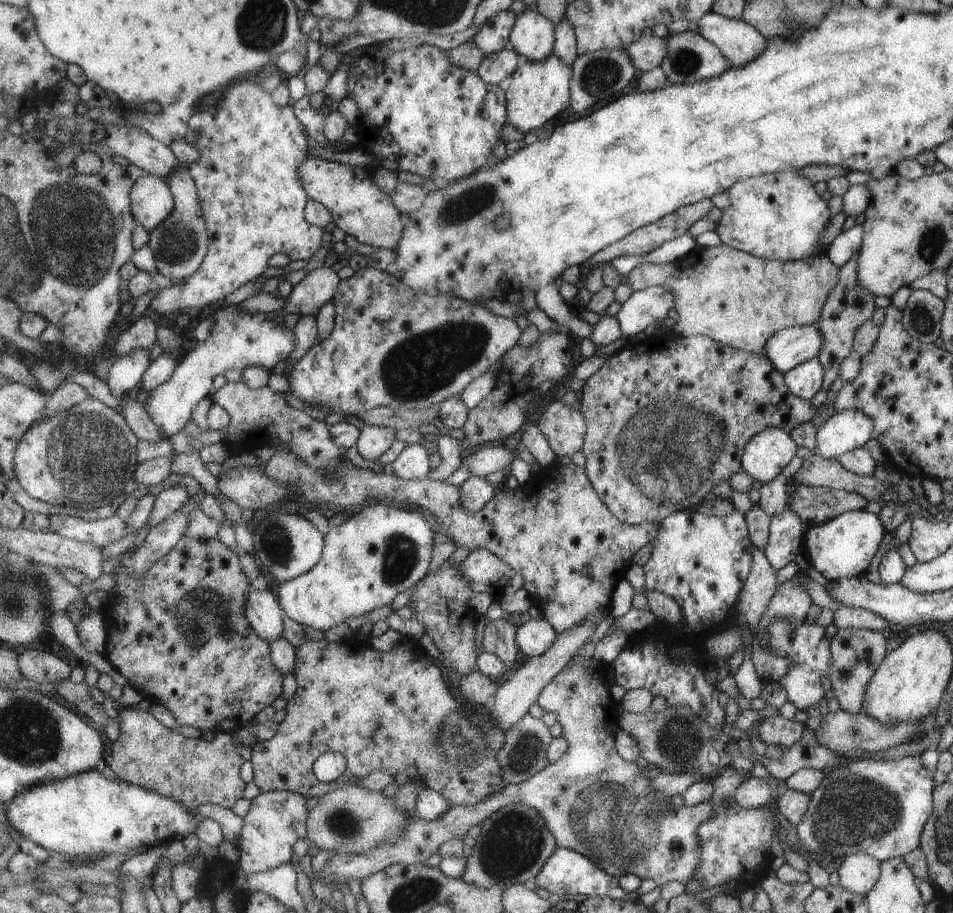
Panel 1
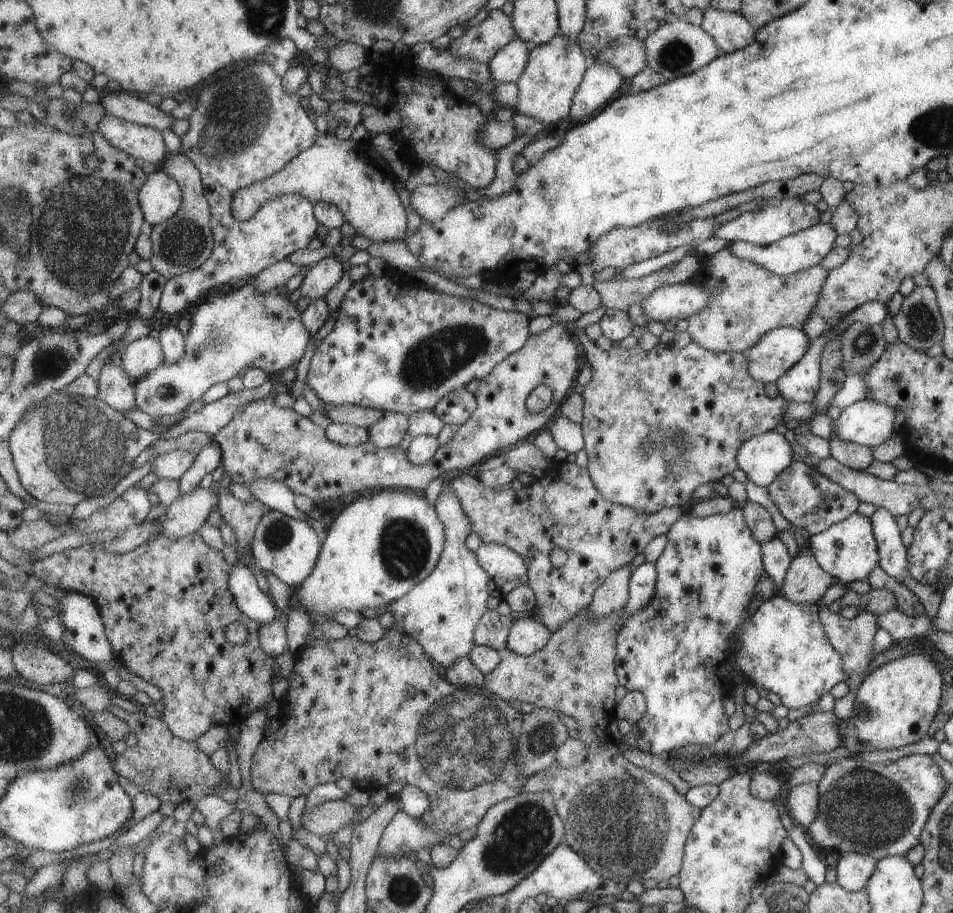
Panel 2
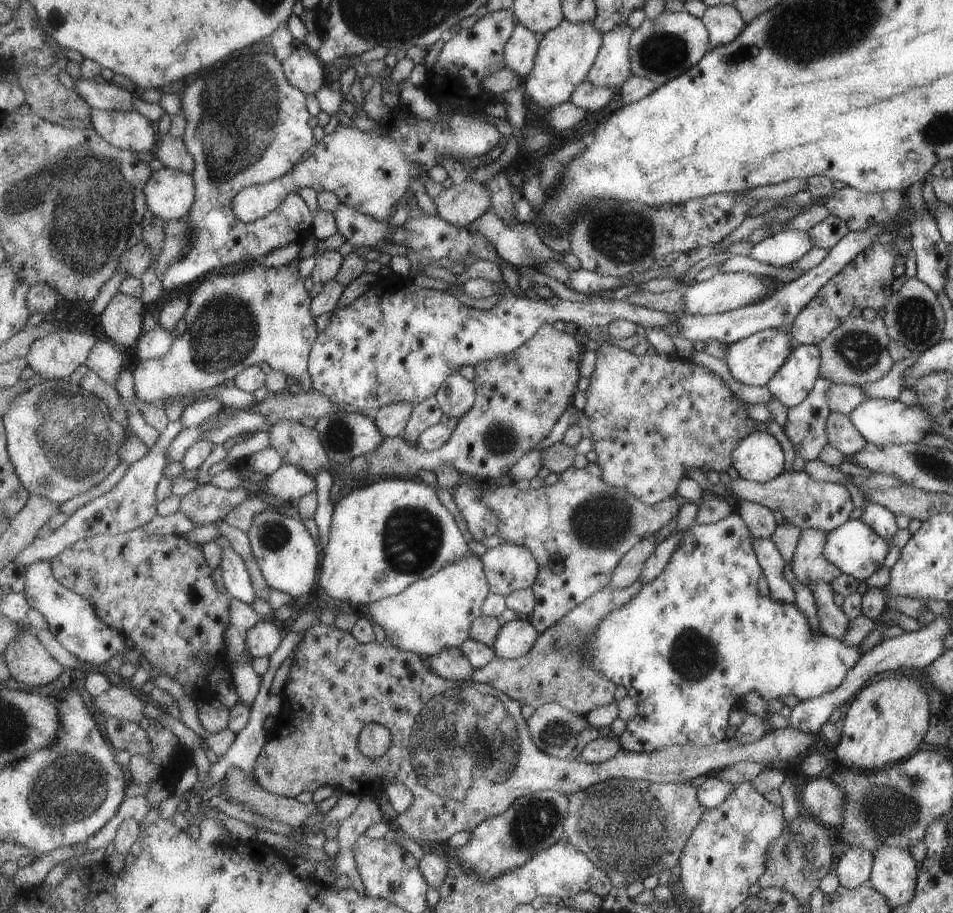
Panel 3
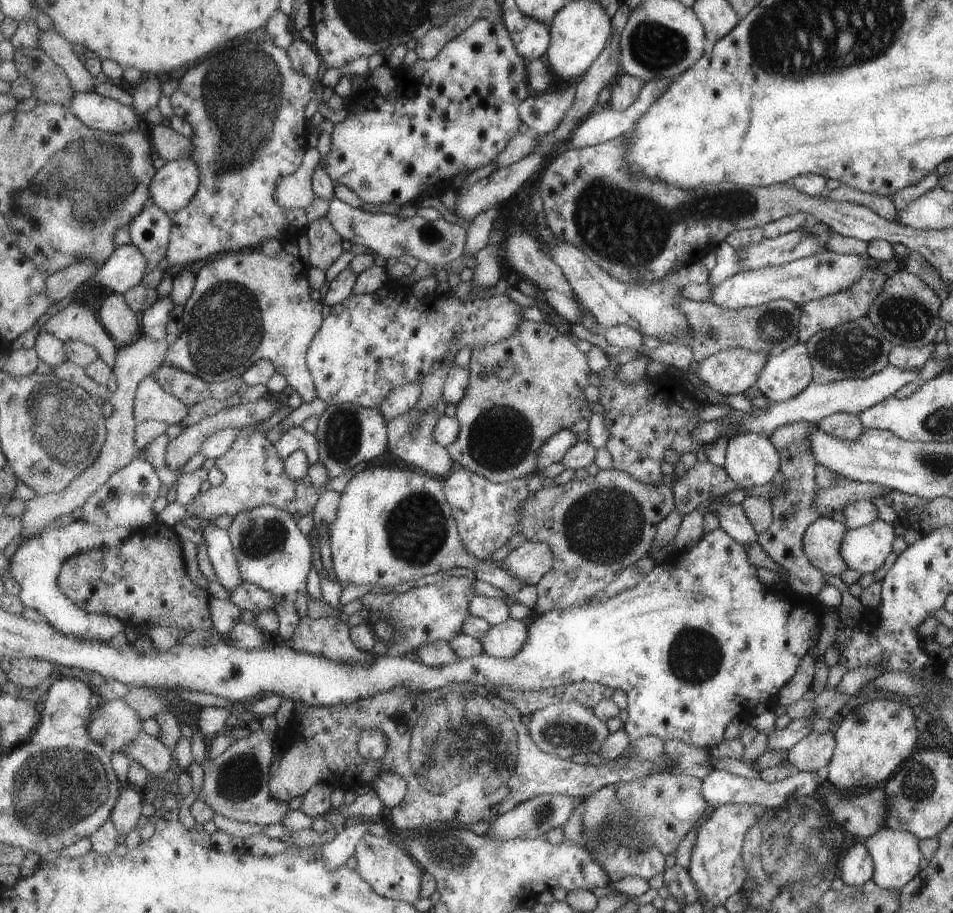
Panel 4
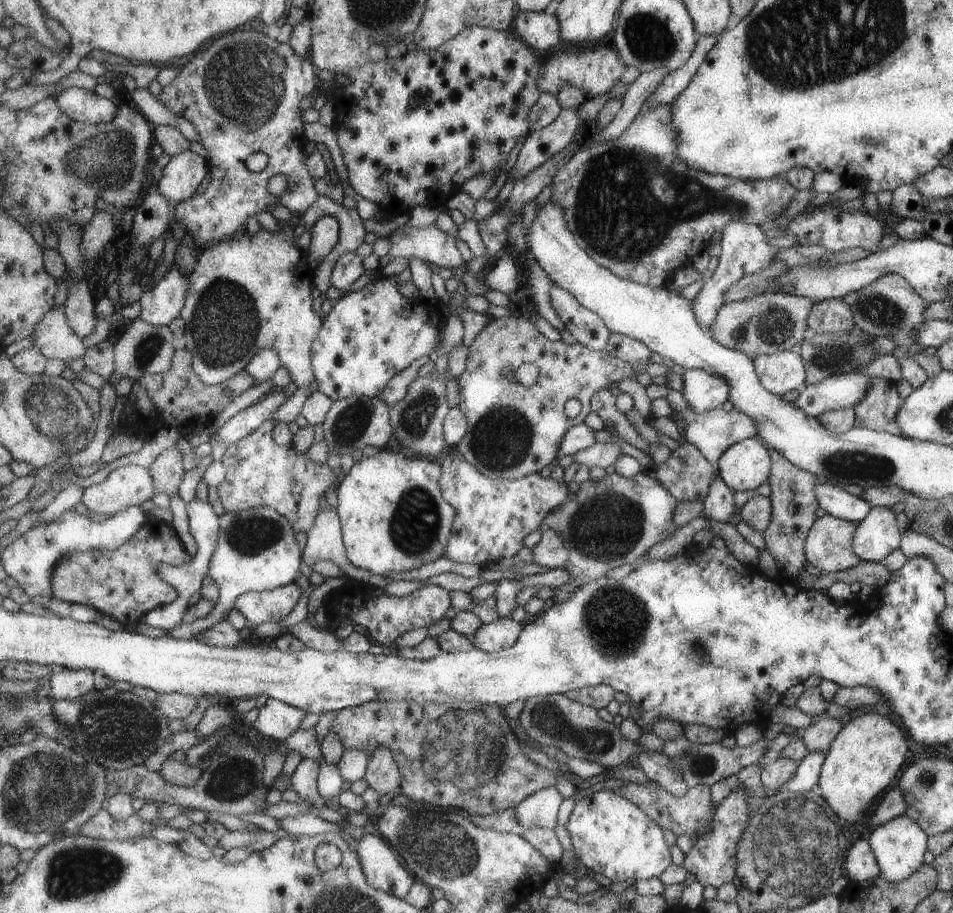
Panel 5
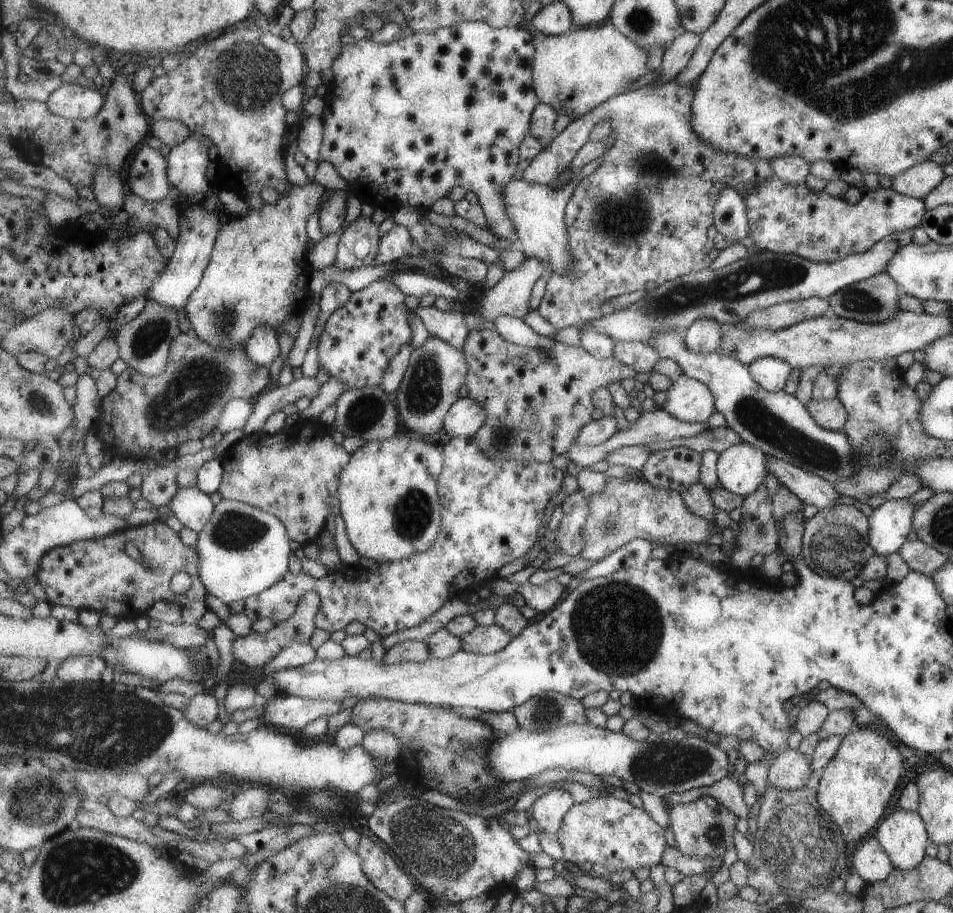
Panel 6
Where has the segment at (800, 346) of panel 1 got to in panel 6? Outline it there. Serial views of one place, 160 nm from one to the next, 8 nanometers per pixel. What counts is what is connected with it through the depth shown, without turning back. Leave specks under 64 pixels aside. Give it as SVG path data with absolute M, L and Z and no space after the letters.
M683 374L668 390L665 410L688 423L706 423L715 403L714 392L704 382Z

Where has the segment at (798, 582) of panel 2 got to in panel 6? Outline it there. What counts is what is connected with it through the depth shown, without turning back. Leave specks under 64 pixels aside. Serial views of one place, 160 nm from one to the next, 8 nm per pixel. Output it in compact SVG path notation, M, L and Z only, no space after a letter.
M851 504L818 509L803 525L802 557L805 564L820 577L839 577L850 582L874 553L867 542L869 521Z

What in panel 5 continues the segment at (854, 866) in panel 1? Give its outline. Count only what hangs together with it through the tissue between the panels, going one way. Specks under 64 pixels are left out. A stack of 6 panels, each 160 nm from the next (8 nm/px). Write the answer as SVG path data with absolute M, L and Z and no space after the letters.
M865 838L851 845L846 856L847 880L851 883L873 881L880 874L873 851Z

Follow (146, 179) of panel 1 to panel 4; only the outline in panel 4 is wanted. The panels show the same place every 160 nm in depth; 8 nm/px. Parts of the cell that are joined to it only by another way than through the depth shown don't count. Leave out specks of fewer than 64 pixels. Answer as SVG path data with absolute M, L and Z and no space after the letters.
M192 158L169 161L152 180L151 198L163 210L173 214L195 198L201 182L199 165Z

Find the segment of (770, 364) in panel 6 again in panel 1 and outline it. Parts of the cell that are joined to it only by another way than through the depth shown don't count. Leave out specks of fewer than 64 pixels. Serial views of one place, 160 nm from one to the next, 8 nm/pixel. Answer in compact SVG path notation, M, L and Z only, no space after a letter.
M813 358L784 372L782 375L784 376L785 389L796 397L809 401L821 388L821 376L824 375L821 365L820 361Z

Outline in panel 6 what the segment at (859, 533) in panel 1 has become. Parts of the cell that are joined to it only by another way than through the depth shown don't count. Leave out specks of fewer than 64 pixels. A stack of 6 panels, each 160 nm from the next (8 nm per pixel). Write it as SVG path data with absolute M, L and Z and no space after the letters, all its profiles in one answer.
M903 497L886 499L878 508L872 510L871 515L867 517L867 542L875 554L887 556L904 543L909 528L912 528L911 514L914 514L915 509L916 506L908 497Z

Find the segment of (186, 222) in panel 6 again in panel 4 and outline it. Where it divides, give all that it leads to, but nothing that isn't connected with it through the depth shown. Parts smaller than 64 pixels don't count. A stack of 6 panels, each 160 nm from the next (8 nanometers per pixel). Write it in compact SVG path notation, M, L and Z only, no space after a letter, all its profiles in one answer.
M159 297L156 303L146 311L142 311L142 330L145 335L155 340L168 338L168 322L172 312L177 308L170 297Z

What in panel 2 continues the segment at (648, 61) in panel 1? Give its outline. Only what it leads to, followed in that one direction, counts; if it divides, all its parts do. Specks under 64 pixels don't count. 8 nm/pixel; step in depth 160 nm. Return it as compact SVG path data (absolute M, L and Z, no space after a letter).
M634 36L612 40L597 56L600 63L615 67L624 78L632 79L648 67L646 44Z

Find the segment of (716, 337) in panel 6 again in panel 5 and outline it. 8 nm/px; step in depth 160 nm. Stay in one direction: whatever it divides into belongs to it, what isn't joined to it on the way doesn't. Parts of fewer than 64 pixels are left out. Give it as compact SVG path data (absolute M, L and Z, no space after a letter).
M732 220L717 238L721 244L719 264L712 273L712 277L702 286L693 299L693 308L699 324L707 330L707 333L713 334L711 330L720 313L720 308L724 305L723 296L729 287L744 274L752 273L773 260L771 250L775 247L767 245L765 239L766 236L763 234L760 225L747 224L742 220Z

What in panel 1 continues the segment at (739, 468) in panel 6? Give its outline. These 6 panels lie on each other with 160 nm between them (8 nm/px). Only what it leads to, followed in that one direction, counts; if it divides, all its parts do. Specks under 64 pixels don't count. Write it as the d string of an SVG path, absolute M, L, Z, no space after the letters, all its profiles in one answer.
M767 427L747 442L743 451L743 468L753 480L773 480L795 456L795 443L784 429Z

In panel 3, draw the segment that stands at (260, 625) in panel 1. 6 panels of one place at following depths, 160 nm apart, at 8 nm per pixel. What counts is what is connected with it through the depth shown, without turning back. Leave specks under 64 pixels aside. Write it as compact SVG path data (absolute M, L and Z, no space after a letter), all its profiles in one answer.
M224 548L225 554L221 564L224 586L231 598L250 604L257 598L257 590L253 584L251 572L243 556L235 548Z

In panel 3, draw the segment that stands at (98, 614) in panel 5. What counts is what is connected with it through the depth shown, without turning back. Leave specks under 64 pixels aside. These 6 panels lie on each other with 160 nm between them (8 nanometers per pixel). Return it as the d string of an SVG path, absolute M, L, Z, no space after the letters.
M50 560L31 564L27 570L25 596L30 608L37 610L46 620L49 630L65 650L94 667L102 662L112 662L113 656L126 647L127 641L119 630L107 626L97 615L95 606L81 594L76 594L55 578Z

